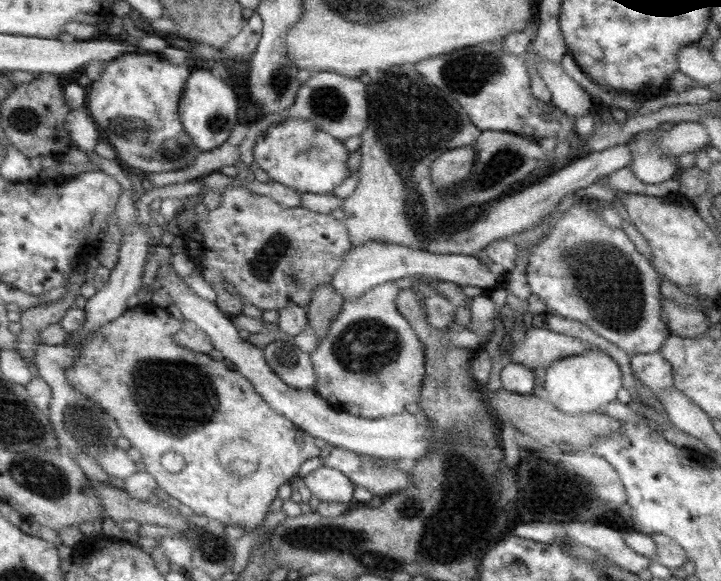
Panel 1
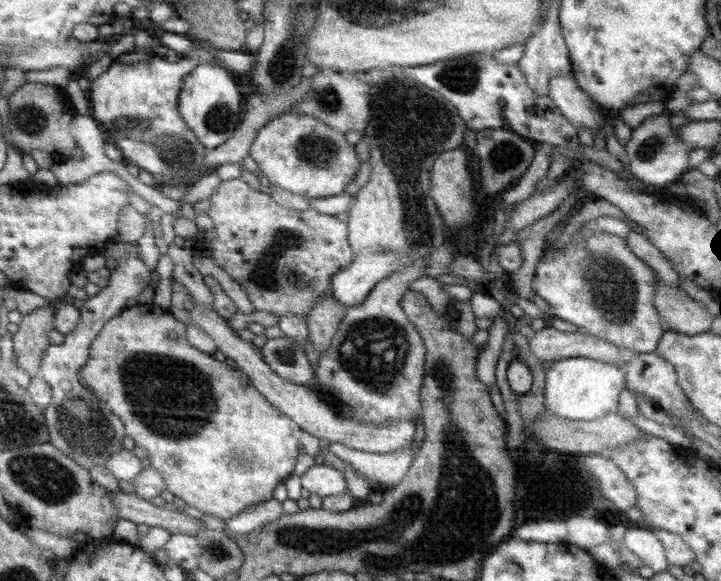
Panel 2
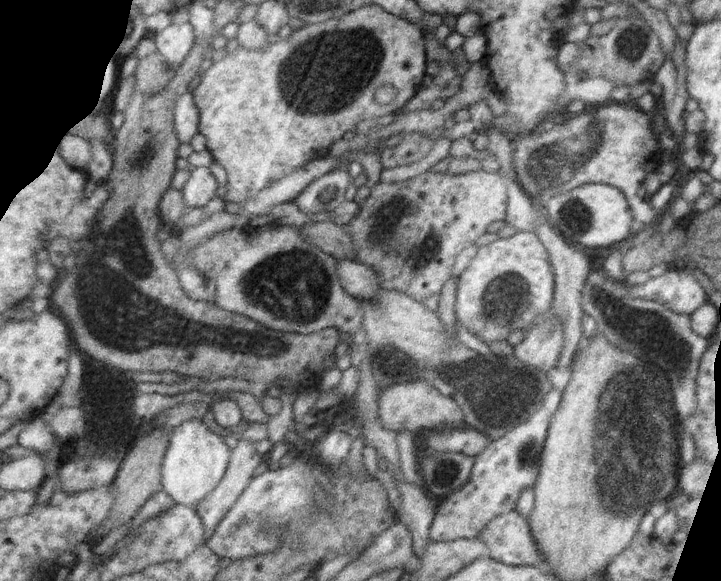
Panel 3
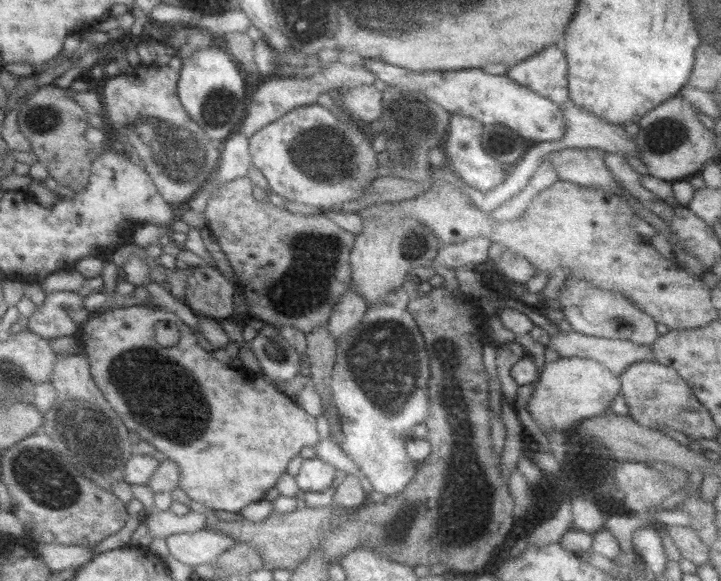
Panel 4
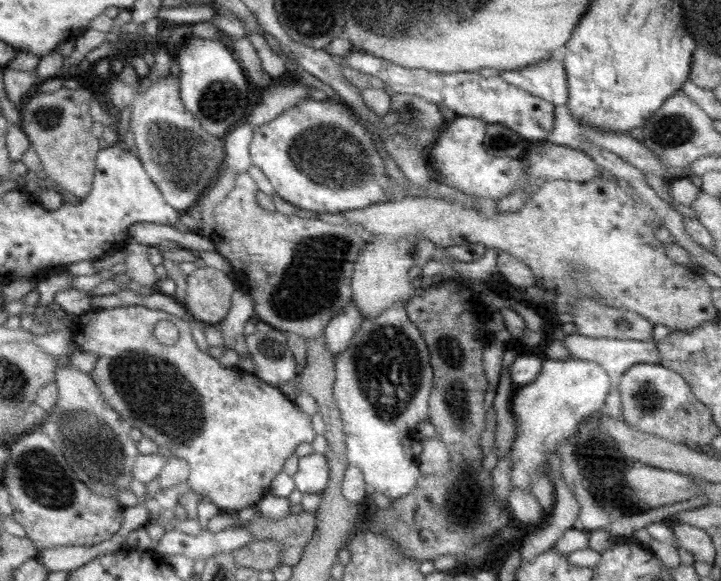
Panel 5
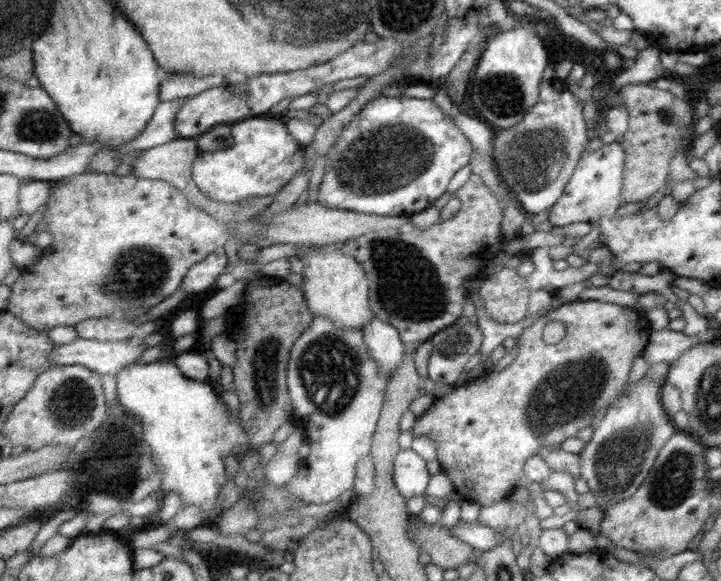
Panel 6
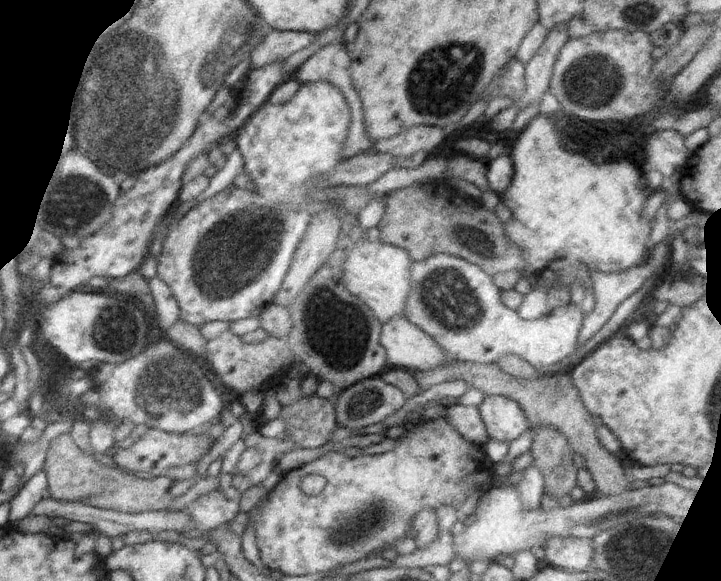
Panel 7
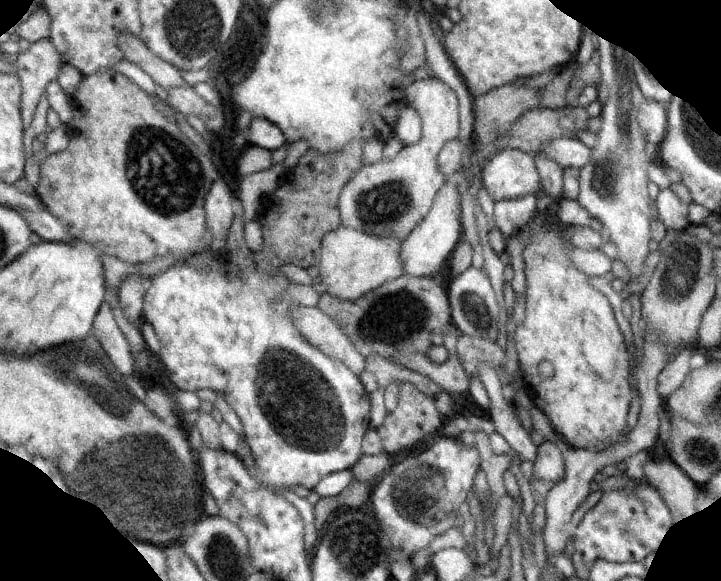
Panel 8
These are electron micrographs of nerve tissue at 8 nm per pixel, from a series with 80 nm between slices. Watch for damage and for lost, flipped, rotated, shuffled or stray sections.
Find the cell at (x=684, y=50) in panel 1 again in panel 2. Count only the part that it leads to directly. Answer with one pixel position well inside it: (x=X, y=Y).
(x=720, y=80)

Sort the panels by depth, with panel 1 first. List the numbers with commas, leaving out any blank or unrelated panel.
1, 2, 3, 4, 5, 6, 7, 8

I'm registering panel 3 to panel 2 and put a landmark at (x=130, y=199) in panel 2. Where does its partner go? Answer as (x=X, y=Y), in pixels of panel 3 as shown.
(x=525, y=105)

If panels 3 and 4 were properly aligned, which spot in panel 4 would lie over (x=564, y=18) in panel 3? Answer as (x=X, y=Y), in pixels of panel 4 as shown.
(x=35, y=192)

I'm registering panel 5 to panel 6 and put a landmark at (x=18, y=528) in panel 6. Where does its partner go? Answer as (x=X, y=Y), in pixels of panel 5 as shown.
(x=702, y=528)

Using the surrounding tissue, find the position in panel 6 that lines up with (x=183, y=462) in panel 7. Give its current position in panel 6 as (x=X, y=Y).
(x=591, y=206)

